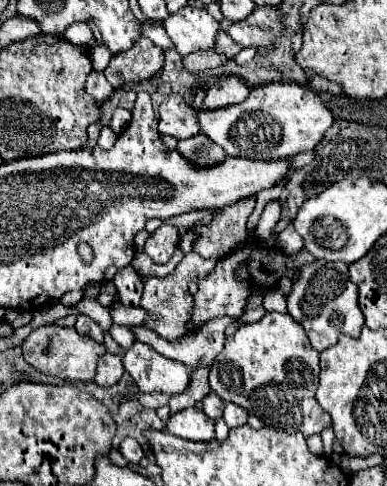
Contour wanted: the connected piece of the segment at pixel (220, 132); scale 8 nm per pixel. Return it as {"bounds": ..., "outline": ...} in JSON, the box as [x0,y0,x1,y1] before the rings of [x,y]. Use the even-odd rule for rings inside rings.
{"bounds":[197,81,333,161],"outline":[[[279,81],[253,87],[251,95],[239,105],[229,105],[217,111],[201,109],[197,113],[197,121],[201,131],[213,143],[221,145],[227,155],[269,161],[315,149],[323,133],[331,127],[333,115],[309,87]]]}

